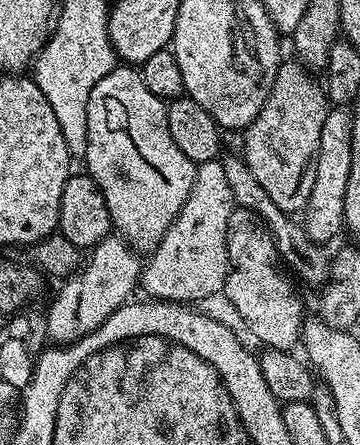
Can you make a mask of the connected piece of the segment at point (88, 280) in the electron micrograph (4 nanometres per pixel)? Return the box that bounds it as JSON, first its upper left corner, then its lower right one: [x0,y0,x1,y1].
[44,235,143,346]

